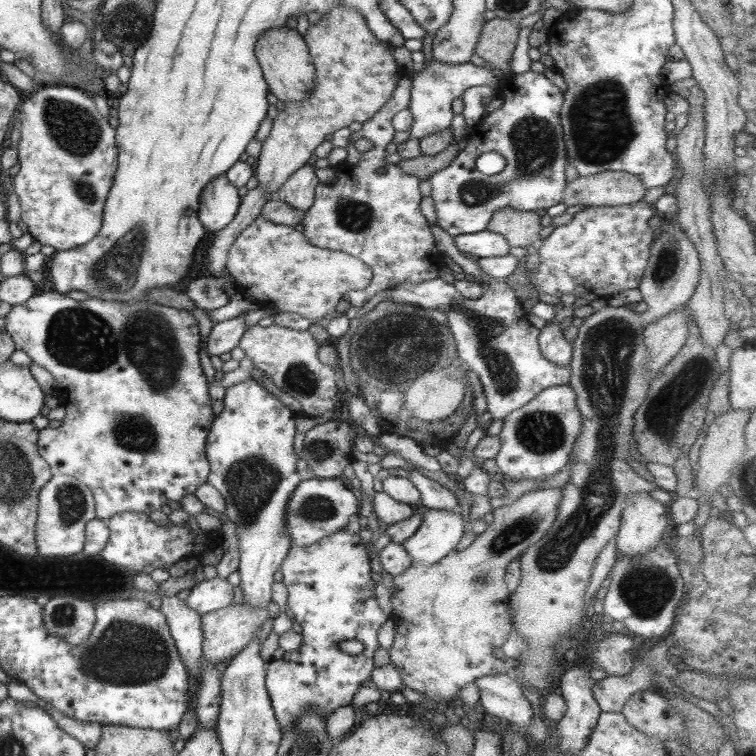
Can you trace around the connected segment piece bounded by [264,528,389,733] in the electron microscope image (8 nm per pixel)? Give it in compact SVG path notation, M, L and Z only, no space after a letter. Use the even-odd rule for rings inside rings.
M346 528L323 537L309 546L293 547L283 559L279 572L281 583L287 591L286 605L293 613L293 620L299 624L301 642L297 650L284 652L281 658L266 663L264 685L281 732L285 733L293 719L303 715L309 709L321 711L323 722L337 707L349 705L351 698L359 689L361 682L370 678L373 666L373 652L379 648L377 630L389 618L377 606L374 597L374 582L369 575L369 559L365 545L357 533L349 533ZM342 640L359 640L364 649L357 655L343 653L338 642Z

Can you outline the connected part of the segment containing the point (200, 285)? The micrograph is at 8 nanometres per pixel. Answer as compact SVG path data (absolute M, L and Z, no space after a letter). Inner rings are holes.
M200 277L185 285L185 295L197 309L204 312L227 304L229 296L223 291L223 282L215 277Z

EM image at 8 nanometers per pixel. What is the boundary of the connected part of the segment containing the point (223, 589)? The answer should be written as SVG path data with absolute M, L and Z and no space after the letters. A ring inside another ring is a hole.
M214 577L211 580L199 579L191 592L185 598L185 605L199 616L229 606L233 598L233 588L227 580L222 577Z

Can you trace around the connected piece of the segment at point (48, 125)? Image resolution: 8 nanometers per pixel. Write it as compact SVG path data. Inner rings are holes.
M43 83L30 98L27 98L17 110L17 115L21 121L19 128L19 141L17 145L17 156L20 164L20 169L13 176L12 186L20 204L20 220L27 226L27 233L30 233L33 240L37 240L39 244L51 246L55 251L71 250L78 246L87 244L96 234L95 230L99 228L99 222L103 214L103 202L107 196L107 190L111 188L113 177L117 168L117 147L115 146L114 129L107 124L107 118L102 117L97 112L92 96L85 90L76 89L75 87L68 87Z

